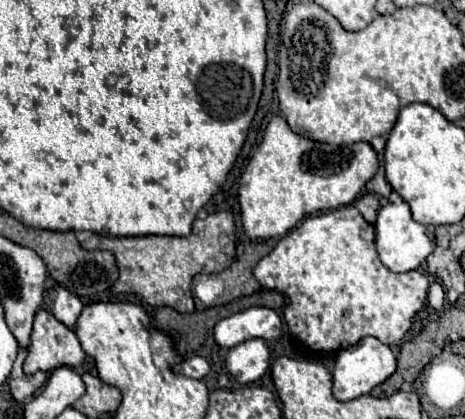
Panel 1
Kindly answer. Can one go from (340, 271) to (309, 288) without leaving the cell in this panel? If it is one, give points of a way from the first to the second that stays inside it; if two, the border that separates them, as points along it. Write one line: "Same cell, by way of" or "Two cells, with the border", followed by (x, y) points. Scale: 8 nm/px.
Same cell, by way of (326, 283)

